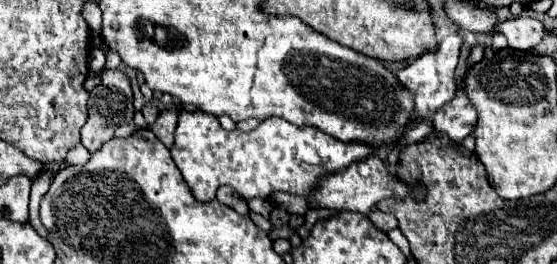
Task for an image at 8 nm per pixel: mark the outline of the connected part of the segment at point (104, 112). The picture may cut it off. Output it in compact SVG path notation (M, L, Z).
M103 71L101 83L89 95L89 119L81 129L81 143L89 153L101 149L101 145L115 137L115 129L133 121L133 91L131 81L123 71Z

